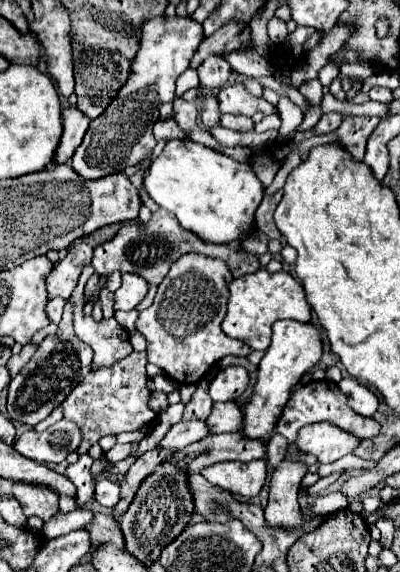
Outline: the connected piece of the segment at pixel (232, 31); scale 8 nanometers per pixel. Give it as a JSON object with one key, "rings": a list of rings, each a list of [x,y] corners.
{"rings":[[[228,22],[226,26],[222,26],[218,32],[214,32],[212,36],[204,38],[198,52],[194,54],[190,68],[198,70],[198,66],[202,66],[202,62],[206,58],[210,58],[210,54],[218,54],[224,56],[228,52],[238,50],[242,44],[252,44],[250,40],[250,28],[244,24],[236,24],[236,22]]]}

